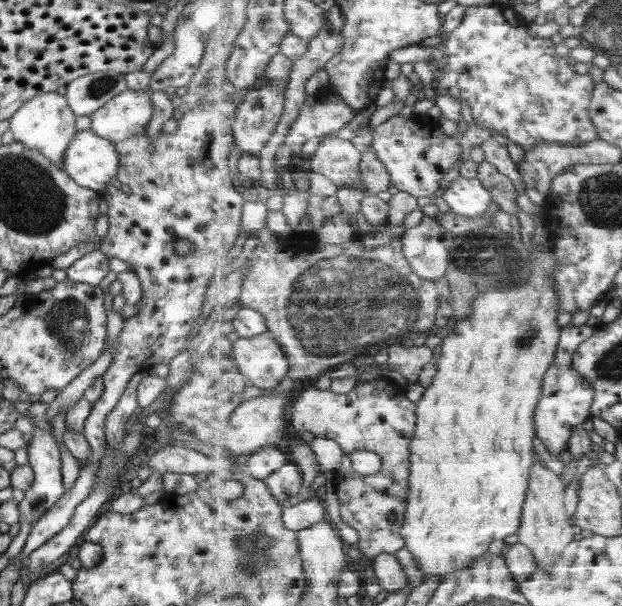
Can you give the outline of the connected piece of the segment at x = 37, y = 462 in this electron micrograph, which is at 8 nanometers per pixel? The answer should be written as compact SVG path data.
M29 402L29 406L23 415L30 420L32 424L31 438L26 442L25 451L27 451L27 466L31 468L33 480L29 484L29 488L24 490L23 499L16 503L19 520L26 520L30 524L34 524L39 520L46 511L51 508L51 505L65 492L64 481L60 473L60 458L59 446L55 441L55 436L52 434L50 426L45 421L45 412L47 412L48 404L38 402Z

